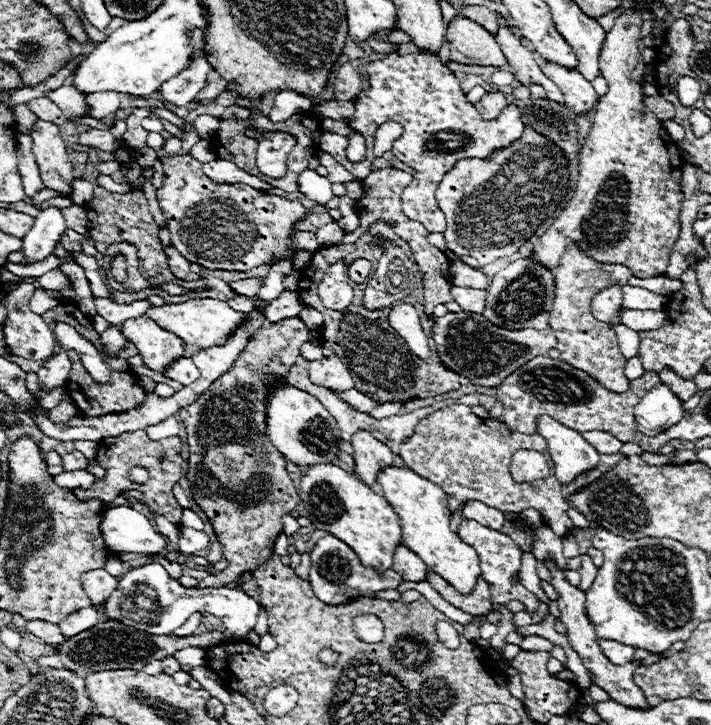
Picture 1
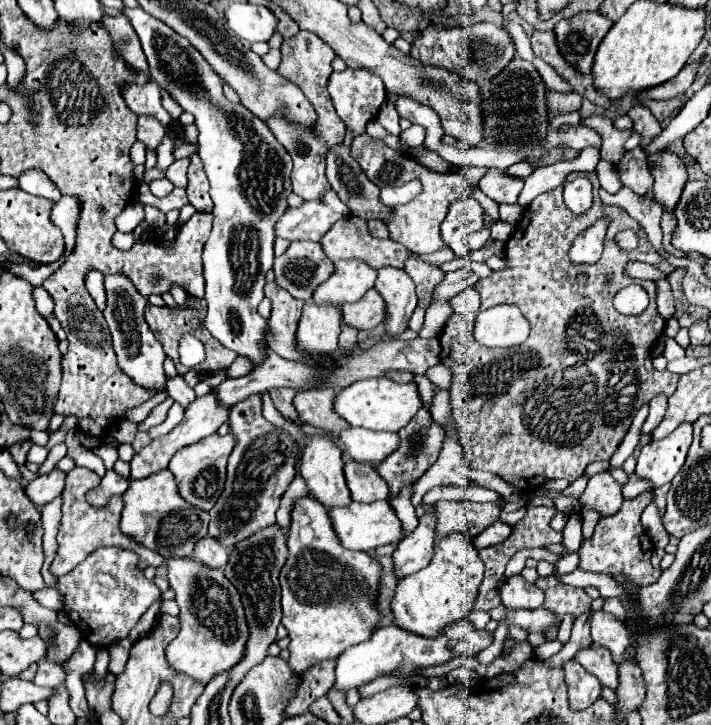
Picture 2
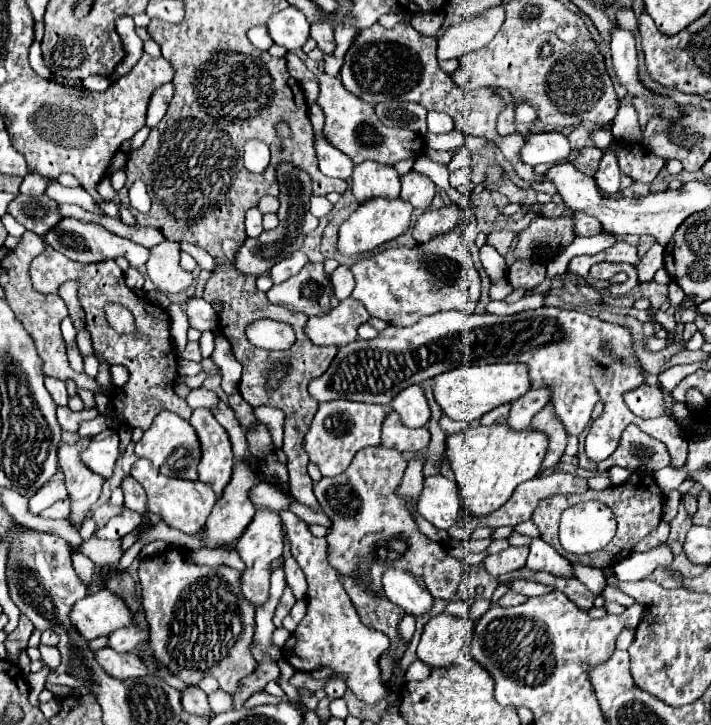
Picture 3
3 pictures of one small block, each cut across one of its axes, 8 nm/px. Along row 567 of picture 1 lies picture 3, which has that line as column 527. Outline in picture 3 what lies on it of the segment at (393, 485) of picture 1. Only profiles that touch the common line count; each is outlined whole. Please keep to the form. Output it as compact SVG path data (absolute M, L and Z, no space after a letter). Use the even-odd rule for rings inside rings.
M496 422L490 426L468 426L462 432L454 432L446 436L446 446L446 456L452 462L464 510L474 516L486 516L500 508L518 484L540 472L548 448L548 436L544 436L544 432L536 432L534 428L512 430L508 424Z

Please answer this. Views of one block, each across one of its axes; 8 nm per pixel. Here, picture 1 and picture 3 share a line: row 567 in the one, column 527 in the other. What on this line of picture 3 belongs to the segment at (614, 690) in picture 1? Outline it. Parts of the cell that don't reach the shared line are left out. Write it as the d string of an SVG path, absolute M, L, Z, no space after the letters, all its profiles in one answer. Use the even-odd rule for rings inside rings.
M510 546L506 550L502 550L500 554L492 554L484 560L486 572L492 576L502 576L508 574L512 570L518 570L526 564L526 556L528 556L528 548L524 546Z

